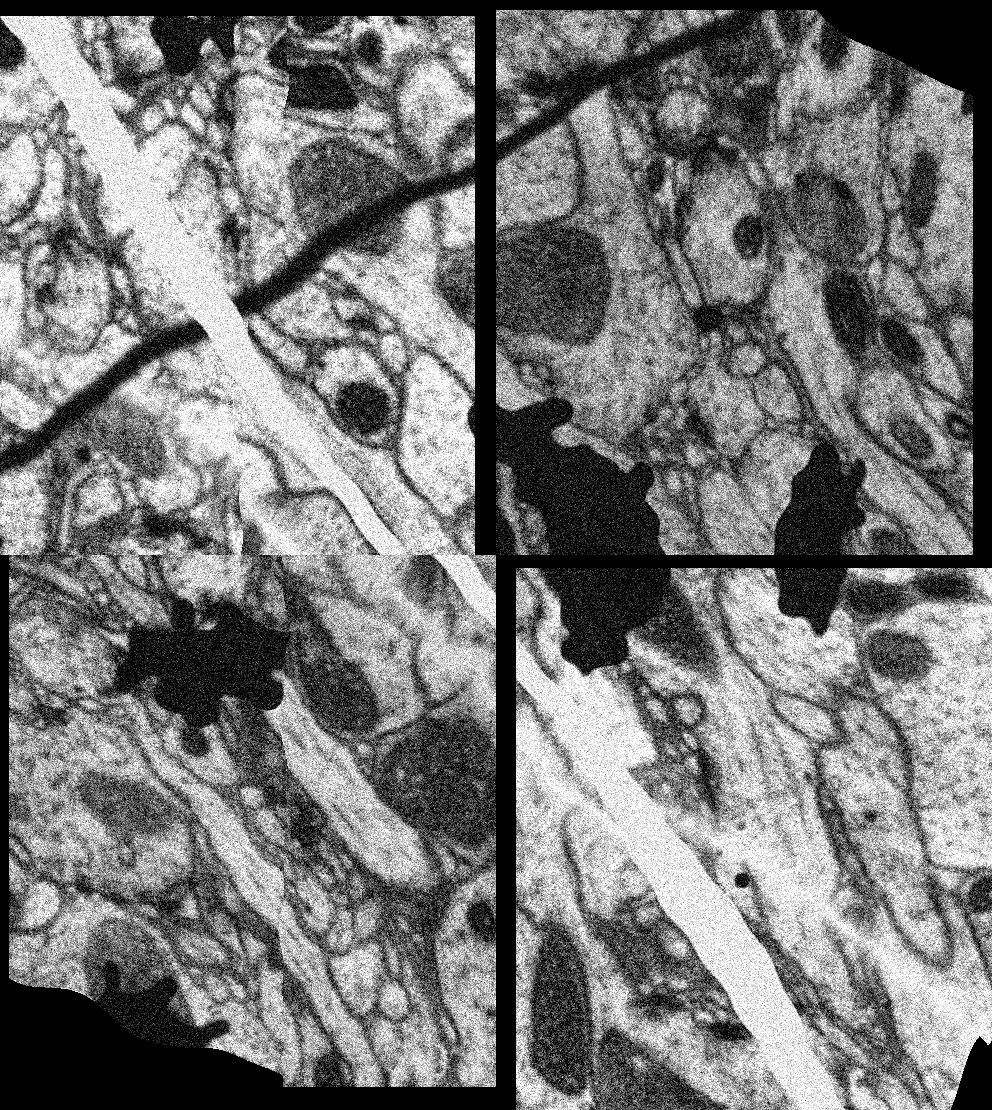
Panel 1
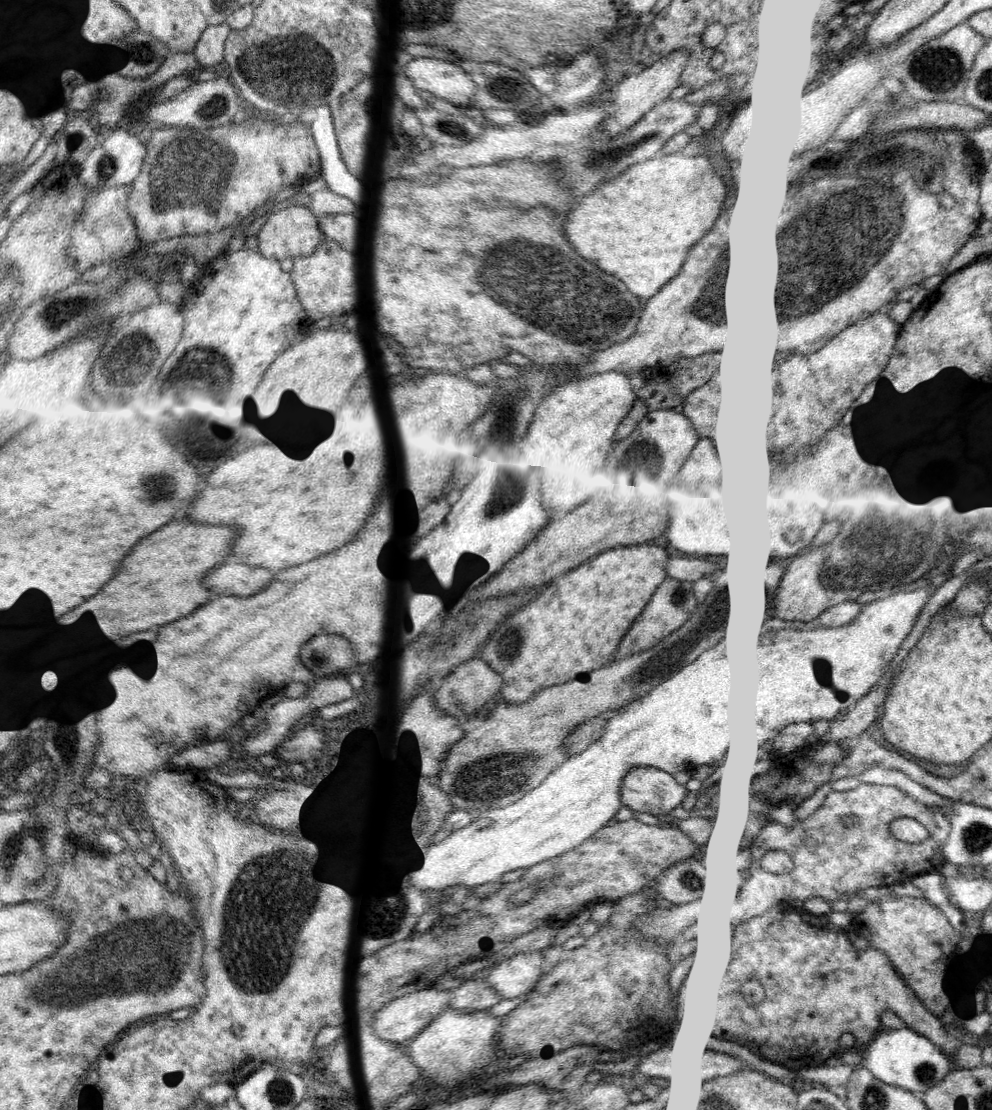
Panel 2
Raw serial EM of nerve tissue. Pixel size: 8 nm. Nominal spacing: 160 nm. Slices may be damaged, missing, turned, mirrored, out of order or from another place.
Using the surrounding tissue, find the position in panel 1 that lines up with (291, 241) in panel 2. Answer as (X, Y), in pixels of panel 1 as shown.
(769, 392)

